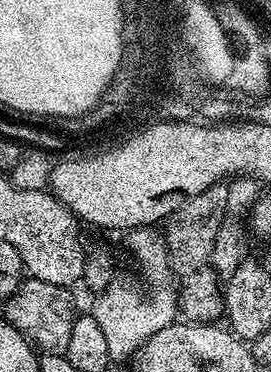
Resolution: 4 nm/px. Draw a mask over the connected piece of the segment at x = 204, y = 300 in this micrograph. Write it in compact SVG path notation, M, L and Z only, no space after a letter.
M224 182L212 183L203 194L183 201L183 205L179 205L179 209L175 209L175 213L163 223L165 247L169 250L171 271L179 284L179 311L186 320L194 323L213 323L220 320L225 314L223 283L220 278L217 280L217 275L213 272L213 267L209 261L211 262L211 256L216 245L216 235L219 233L221 223L227 218L227 199L228 186Z

